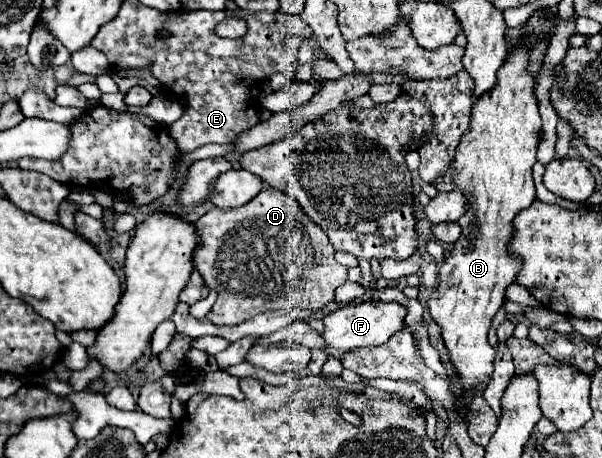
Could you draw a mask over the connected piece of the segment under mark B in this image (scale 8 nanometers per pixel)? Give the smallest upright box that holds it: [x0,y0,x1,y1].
[427,34,545,392]

